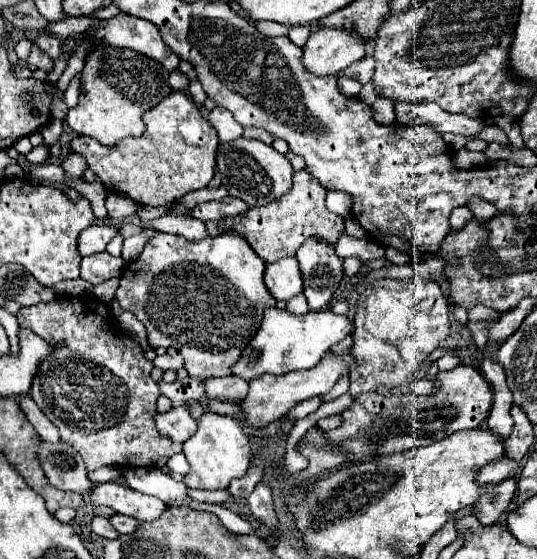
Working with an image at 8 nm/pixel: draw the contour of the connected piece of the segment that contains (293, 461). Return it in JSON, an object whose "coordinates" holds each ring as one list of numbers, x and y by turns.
{"coordinates":[[292,446,288,448,288,454,286,454,286,466,282,468,286,474,294,474,294,472,298,472,298,470,302,470,302,468,306,468,308,466,308,460,304,458,304,456,300,456]]}

